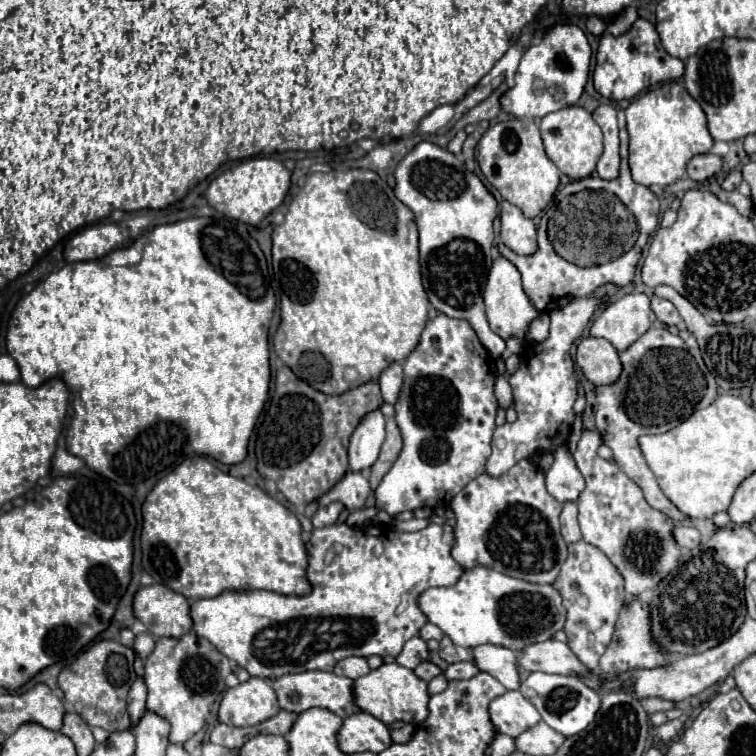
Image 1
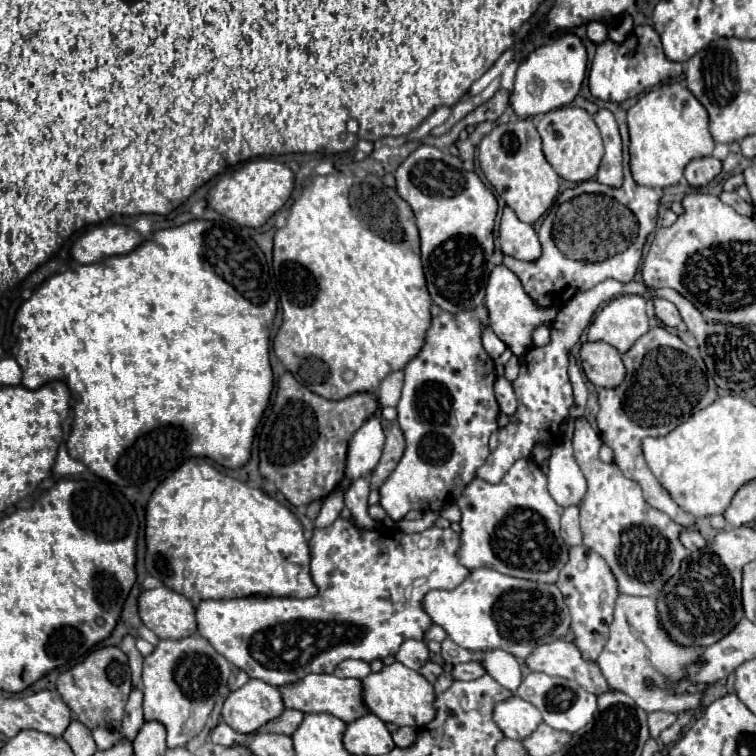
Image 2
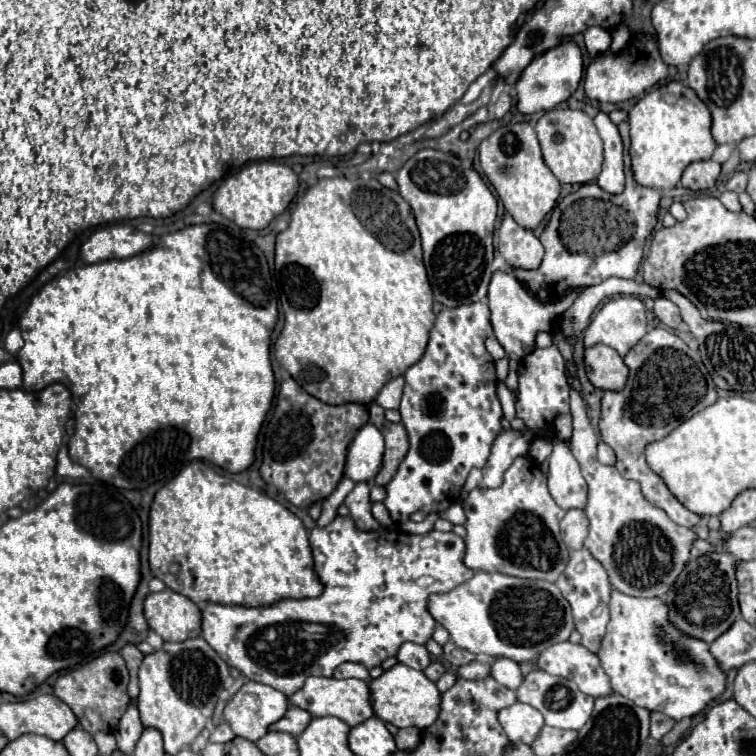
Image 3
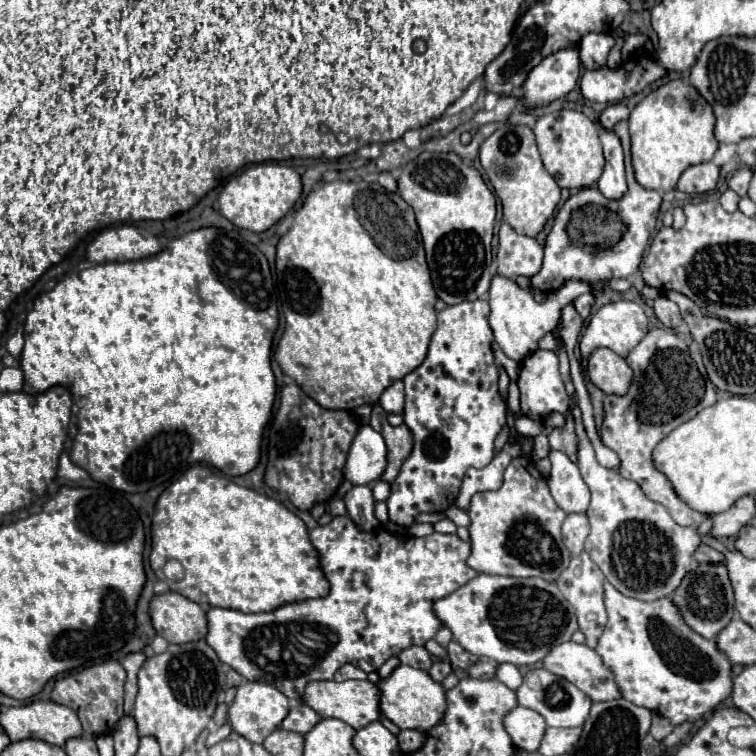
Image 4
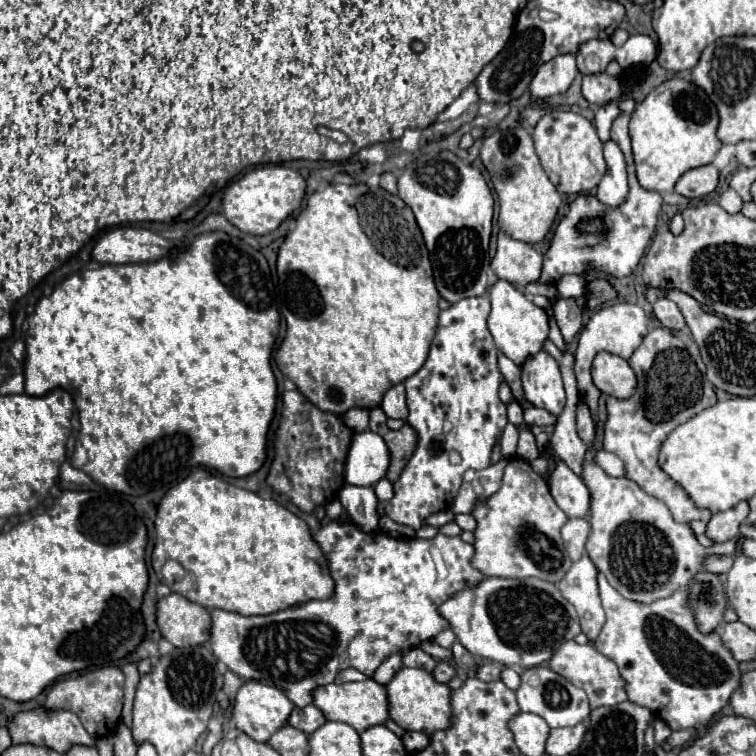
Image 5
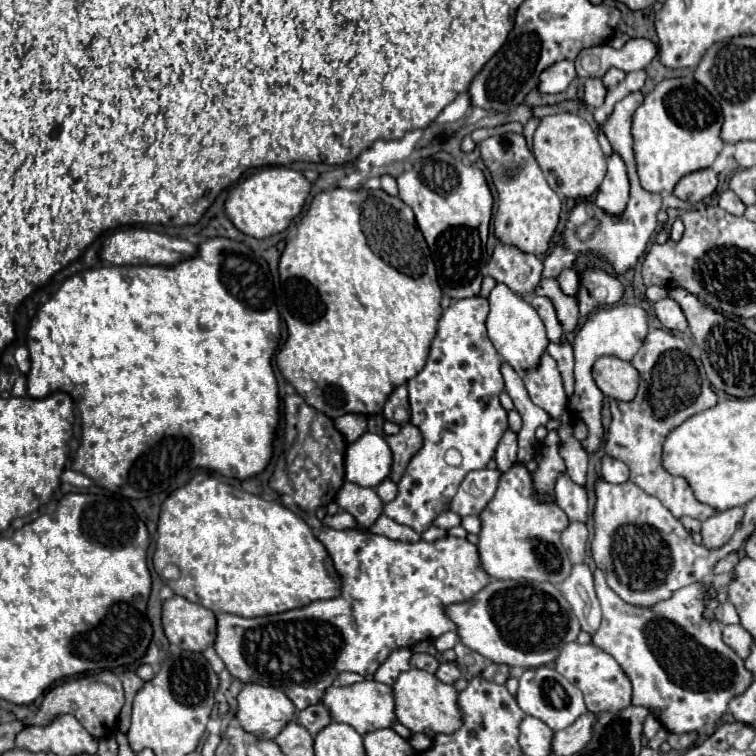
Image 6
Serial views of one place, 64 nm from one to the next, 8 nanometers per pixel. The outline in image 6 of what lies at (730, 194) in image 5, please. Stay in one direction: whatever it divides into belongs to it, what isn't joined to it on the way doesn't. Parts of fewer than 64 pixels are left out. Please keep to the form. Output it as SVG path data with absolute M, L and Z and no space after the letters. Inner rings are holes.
M726 190L726 192L720 194L720 206L722 206L726 212L734 214L734 216L742 216L744 210L746 210L744 202L742 202L732 190Z

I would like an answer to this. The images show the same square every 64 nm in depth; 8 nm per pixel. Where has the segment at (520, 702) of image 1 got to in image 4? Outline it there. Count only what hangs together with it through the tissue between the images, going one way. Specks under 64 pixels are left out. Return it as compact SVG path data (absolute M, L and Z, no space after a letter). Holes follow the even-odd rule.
M516 706L504 716L504 728L510 734L516 748L536 752L544 736L546 724L538 712L524 706Z

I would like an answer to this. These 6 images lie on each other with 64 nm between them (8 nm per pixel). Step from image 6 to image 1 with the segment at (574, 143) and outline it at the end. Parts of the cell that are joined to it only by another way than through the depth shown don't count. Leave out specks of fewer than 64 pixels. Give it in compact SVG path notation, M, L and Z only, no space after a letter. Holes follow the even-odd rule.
M568 106L562 110L556 110L540 120L540 132L544 140L544 148L548 158L572 180L586 178L594 172L596 162L602 154L602 130L594 122L592 114L586 112L582 106Z

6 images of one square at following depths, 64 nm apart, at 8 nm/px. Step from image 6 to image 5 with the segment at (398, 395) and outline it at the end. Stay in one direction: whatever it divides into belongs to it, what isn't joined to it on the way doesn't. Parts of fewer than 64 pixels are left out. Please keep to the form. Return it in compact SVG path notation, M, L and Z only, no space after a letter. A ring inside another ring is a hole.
M396 384L396 386L392 386L392 388L384 394L382 410L384 410L386 416L390 416L390 418L402 418L402 420L406 420L408 410L406 410L404 384Z

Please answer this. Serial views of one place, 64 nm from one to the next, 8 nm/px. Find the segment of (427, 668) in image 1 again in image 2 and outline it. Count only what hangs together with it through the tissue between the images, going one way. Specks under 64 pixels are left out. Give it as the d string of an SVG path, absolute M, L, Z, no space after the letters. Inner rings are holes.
M426 662L418 672L420 672L428 682L434 682L434 680L442 674L442 668L440 668L438 664L434 664L434 662Z

